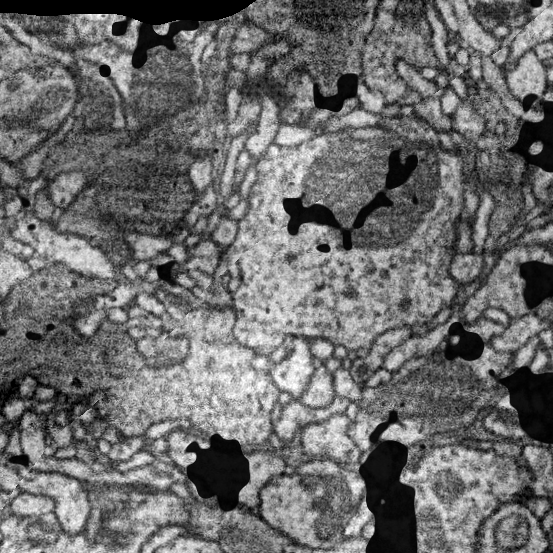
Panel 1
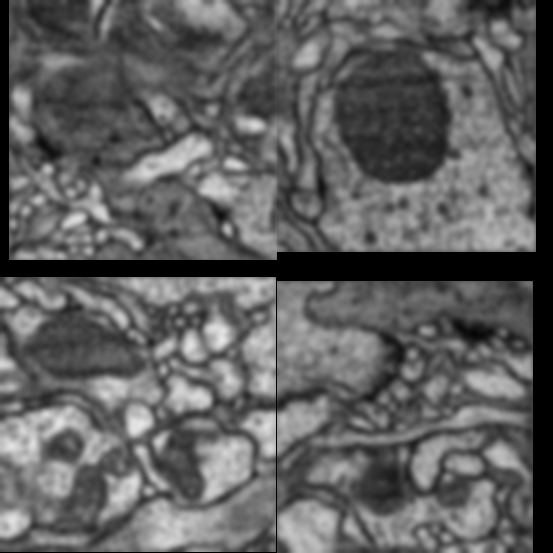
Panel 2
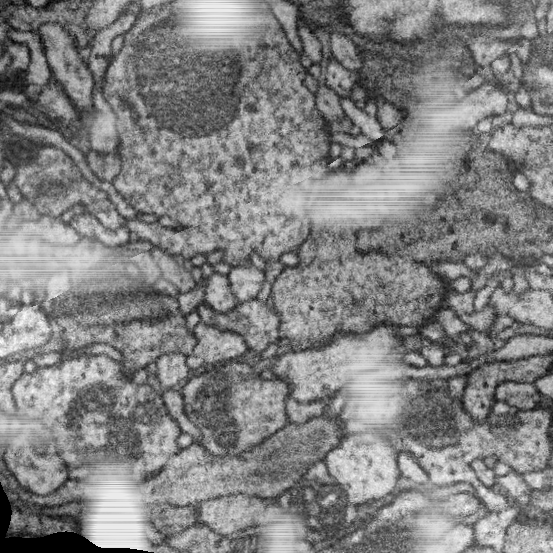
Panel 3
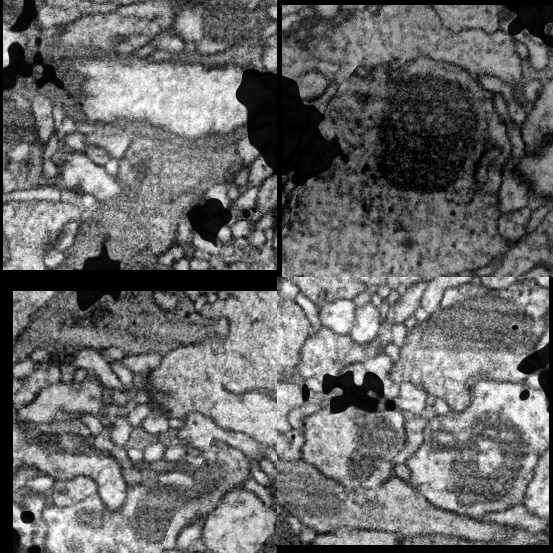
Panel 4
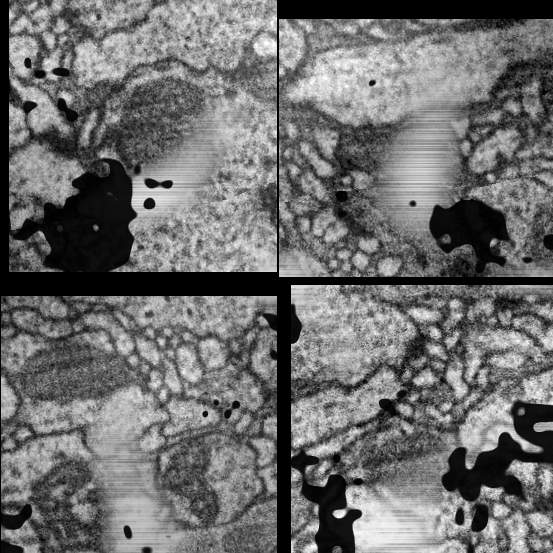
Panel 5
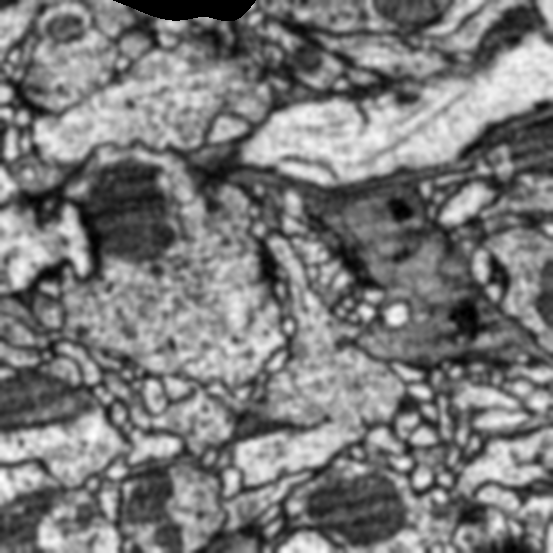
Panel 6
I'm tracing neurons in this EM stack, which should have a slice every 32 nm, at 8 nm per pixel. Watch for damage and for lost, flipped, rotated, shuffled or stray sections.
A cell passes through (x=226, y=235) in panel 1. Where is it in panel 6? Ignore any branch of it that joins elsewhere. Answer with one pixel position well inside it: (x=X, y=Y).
(x=329, y=390)

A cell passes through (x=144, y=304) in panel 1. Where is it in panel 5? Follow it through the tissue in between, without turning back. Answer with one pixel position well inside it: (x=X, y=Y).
(x=338, y=231)

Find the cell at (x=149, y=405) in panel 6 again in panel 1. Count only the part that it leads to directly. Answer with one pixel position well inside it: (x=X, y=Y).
(x=321, y=394)

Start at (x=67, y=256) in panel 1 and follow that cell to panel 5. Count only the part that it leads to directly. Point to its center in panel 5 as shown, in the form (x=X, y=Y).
(x=498, y=150)

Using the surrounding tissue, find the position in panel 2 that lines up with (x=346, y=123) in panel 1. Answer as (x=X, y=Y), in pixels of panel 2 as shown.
(x=403, y=35)

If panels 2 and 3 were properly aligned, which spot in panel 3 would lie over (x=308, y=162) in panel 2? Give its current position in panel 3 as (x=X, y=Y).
(x=103, y=120)

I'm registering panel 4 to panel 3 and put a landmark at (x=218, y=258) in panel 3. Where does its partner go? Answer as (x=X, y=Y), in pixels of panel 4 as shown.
(x=362, y=289)

